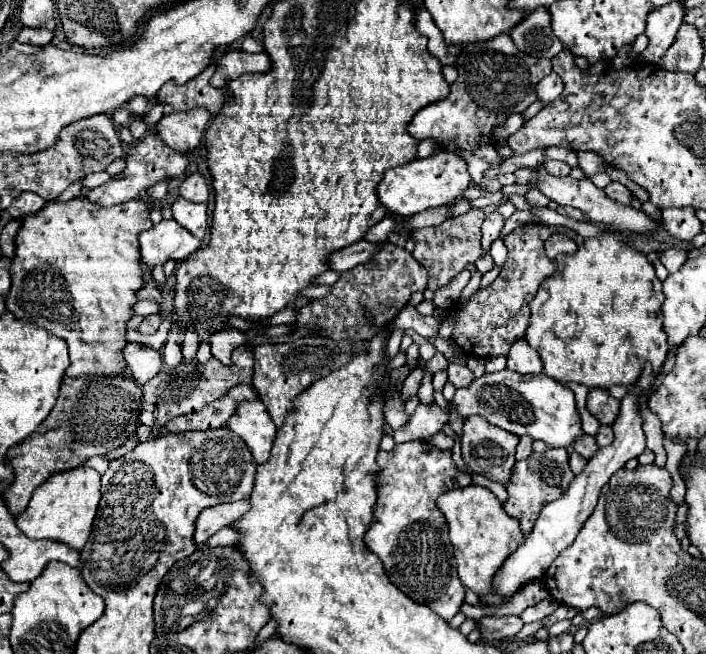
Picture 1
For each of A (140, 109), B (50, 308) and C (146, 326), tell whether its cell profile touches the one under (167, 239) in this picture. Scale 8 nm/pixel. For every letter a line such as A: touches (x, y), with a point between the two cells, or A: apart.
A: apart
B: touches (139, 242)
C: apart

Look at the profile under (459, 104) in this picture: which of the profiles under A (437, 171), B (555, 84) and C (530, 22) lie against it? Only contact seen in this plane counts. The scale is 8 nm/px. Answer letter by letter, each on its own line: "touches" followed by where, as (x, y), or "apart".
A: touches (447, 150)
B: touches (539, 82)
C: touches (526, 52)

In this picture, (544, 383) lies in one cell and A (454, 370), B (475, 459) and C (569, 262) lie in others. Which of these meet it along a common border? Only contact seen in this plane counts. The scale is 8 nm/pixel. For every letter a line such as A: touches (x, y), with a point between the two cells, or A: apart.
A: touches (465, 386)
B: touches (485, 419)
C: touches (554, 379)

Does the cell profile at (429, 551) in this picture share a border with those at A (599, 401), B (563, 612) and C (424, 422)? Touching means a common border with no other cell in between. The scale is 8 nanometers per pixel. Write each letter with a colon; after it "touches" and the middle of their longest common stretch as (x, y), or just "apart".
A: apart
B: apart
C: touches (412, 440)

